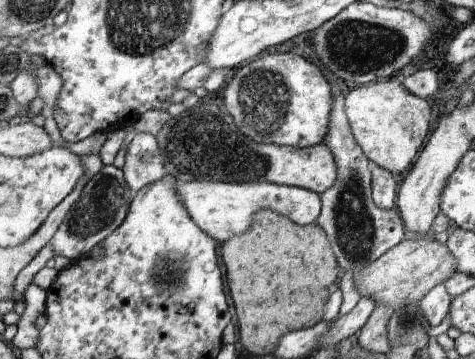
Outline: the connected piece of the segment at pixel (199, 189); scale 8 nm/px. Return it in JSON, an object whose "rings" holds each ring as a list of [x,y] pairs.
{"rings":[[[195,180],[178,183],[175,187],[177,193],[184,199],[186,209],[193,221],[201,227],[209,237],[218,241],[226,241],[232,235],[244,233],[246,225],[250,223],[252,215],[258,209],[271,209],[282,213],[285,217],[294,217],[298,225],[306,225],[317,221],[321,214],[320,195],[295,186],[280,186],[268,184],[267,182],[226,182]]]}

